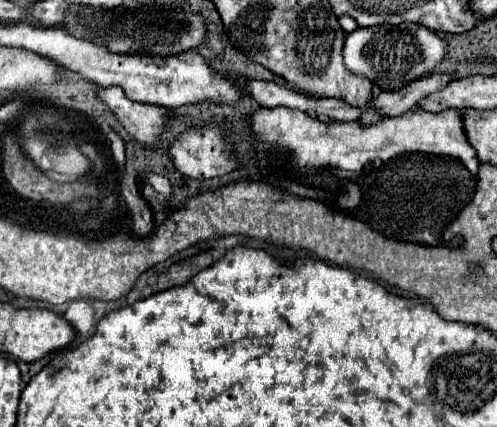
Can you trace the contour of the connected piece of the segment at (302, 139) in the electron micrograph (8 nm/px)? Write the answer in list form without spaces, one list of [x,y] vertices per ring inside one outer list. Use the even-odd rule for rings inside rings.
[[[259,108],[253,118],[251,118],[251,132],[255,134],[255,138],[263,144],[269,144],[269,146],[283,146],[283,148],[289,148],[291,154],[293,154],[293,164],[295,166],[337,166],[341,170],[351,170],[351,172],[361,172],[365,164],[369,164],[369,160],[391,160],[399,154],[405,154],[405,152],[427,152],[427,154],[445,154],[445,156],[455,156],[459,158],[467,170],[471,174],[477,174],[477,168],[479,168],[479,160],[477,160],[477,154],[475,150],[469,146],[467,138],[465,138],[465,132],[463,132],[463,126],[461,126],[461,116],[457,110],[443,110],[443,112],[437,112],[437,114],[429,114],[425,110],[407,110],[403,112],[403,116],[395,116],[395,118],[385,118],[383,122],[377,122],[377,124],[371,124],[371,126],[359,126],[359,122],[337,122],[337,120],[331,120],[331,122],[319,122],[317,118],[309,116],[307,112],[301,112],[301,110],[291,110],[291,108]]]

